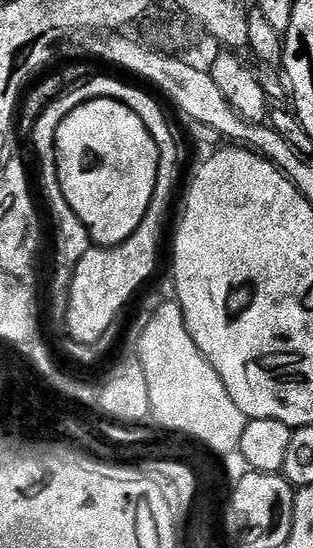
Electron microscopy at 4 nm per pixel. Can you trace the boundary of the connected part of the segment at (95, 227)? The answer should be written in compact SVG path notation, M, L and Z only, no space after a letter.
M123 99L91 100L66 114L56 131L55 150L62 194L86 226L89 241L101 248L113 248L126 242L126 238L138 230L142 218L146 218L158 178L158 146L142 118L138 118Z

